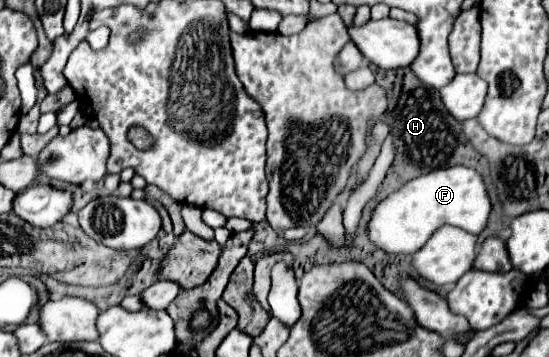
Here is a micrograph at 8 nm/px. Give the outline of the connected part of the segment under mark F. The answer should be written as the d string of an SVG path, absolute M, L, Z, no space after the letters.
M439 168L437 172L409 180L409 184L403 184L397 192L391 192L385 200L381 200L367 224L367 238L387 254L413 254L441 224L451 224L465 232L479 234L487 224L489 212L491 200L483 178L473 168Z

